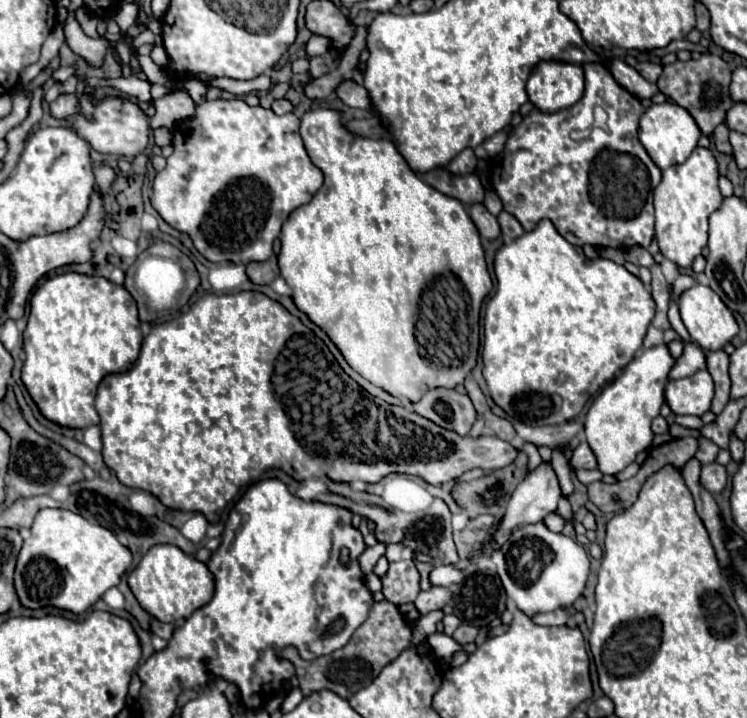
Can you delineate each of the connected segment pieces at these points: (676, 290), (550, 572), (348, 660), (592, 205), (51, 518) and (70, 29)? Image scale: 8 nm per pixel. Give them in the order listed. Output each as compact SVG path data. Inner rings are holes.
M681 274L678 278L672 283L672 294L671 298L678 302L679 296L687 289L694 286L696 283L695 277L687 274Z
M535 523L535 525L525 525L521 535L515 535L515 537L541 537L541 541L553 551L553 559L551 563L547 563L541 573L539 573L539 579L533 581L533 583L517 583L513 581L513 577L509 575L507 571L507 553L509 549L505 547L503 551L497 551L493 553L493 561L497 565L497 571L499 571L499 577L503 581L503 587L507 591L507 595L517 603L517 607L533 617L537 613L547 613L547 611L555 611L555 609L565 609L569 605L573 605L573 601L583 593L585 589L585 583L587 583L587 575L589 575L589 555L585 553L585 549L575 543L573 539L561 535L561 533L551 533L545 523Z
M381 601L371 607L367 621L355 631L349 643L341 647L339 651L317 657L313 661L303 661L293 647L285 647L283 651L279 651L279 657L295 665L303 695L311 695L313 691L319 691L319 689L331 689L333 693L349 699L359 689L367 687L379 675L379 671L383 671L383 667L387 667L405 649L409 649L413 645L411 639L413 639L413 627L409 627L409 623L401 617L399 609L389 601Z
M585 63L583 71L585 93L573 107L557 113L533 109L513 129L501 153L495 191L503 201L503 209L515 215L525 231L531 231L541 219L551 219L561 235L573 233L579 245L649 247L655 235L653 185L661 181L661 171L637 139L639 119L645 109L601 63ZM595 105L607 111L611 119L609 133L603 139L573 141L569 137L573 129L591 127Z
M41 509L17 557L15 589L21 603L29 609L53 605L59 609L67 609L71 613L85 613L109 587L115 587L119 583L121 575L131 567L131 561L131 551L125 545L121 545L119 539L105 527L89 523L81 515L75 515L65 509Z
M69 19L63 25L63 29L65 29L65 39L67 39L69 47L73 49L73 53L83 57L89 63L89 67L99 67L103 63L103 55L109 47L107 41L87 37L75 19Z

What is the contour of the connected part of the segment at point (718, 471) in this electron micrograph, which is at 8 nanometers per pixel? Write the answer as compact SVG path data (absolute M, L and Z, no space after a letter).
M709 463L701 467L701 477L699 483L709 491L709 493L719 493L725 483L727 483L727 471L719 463Z

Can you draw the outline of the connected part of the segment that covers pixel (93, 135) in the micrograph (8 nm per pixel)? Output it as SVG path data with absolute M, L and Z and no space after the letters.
M63 93L53 103L49 103L49 113L55 119L71 121L71 129L83 137L95 151L99 153L119 153L119 155L137 155L147 147L149 141L149 121L143 109L127 99L127 97L113 97L105 95L93 107L93 121L81 113L81 105L75 93Z

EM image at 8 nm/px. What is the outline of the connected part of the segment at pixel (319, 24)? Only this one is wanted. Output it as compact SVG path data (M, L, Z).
M313 1L307 7L307 27L315 35L327 35L333 39L333 47L343 51L353 37L353 23L345 19L345 15L331 1Z

